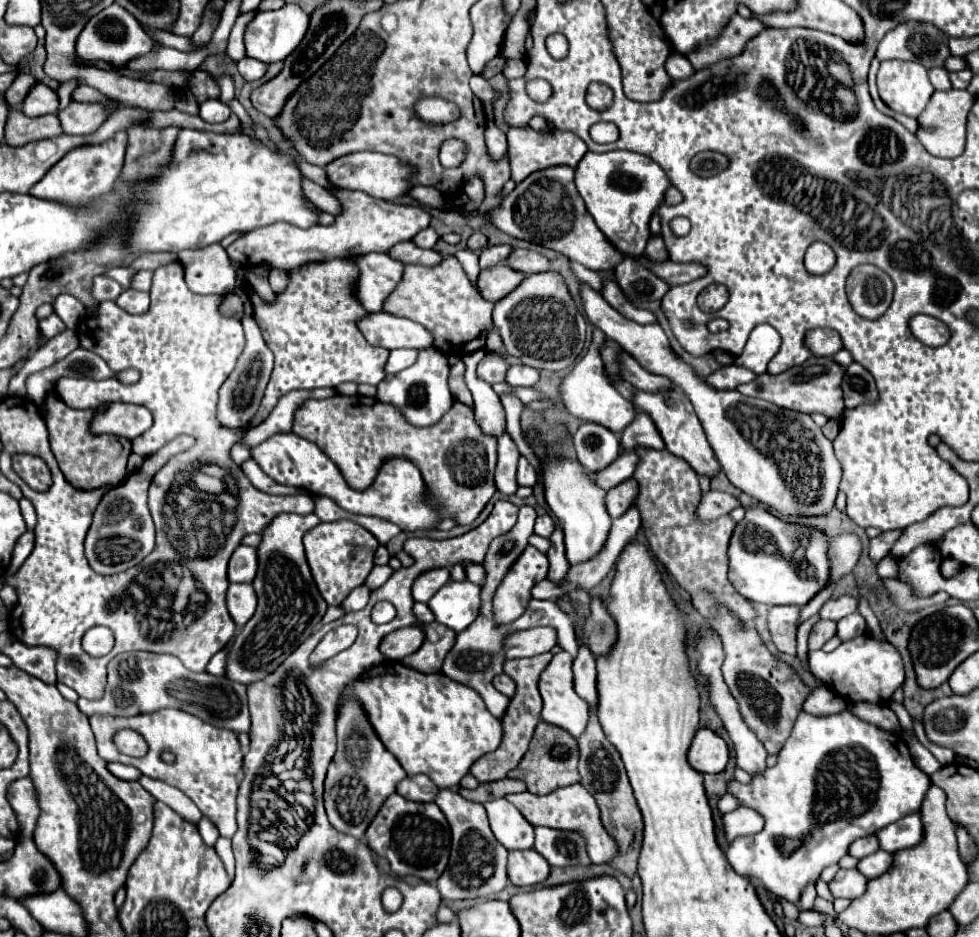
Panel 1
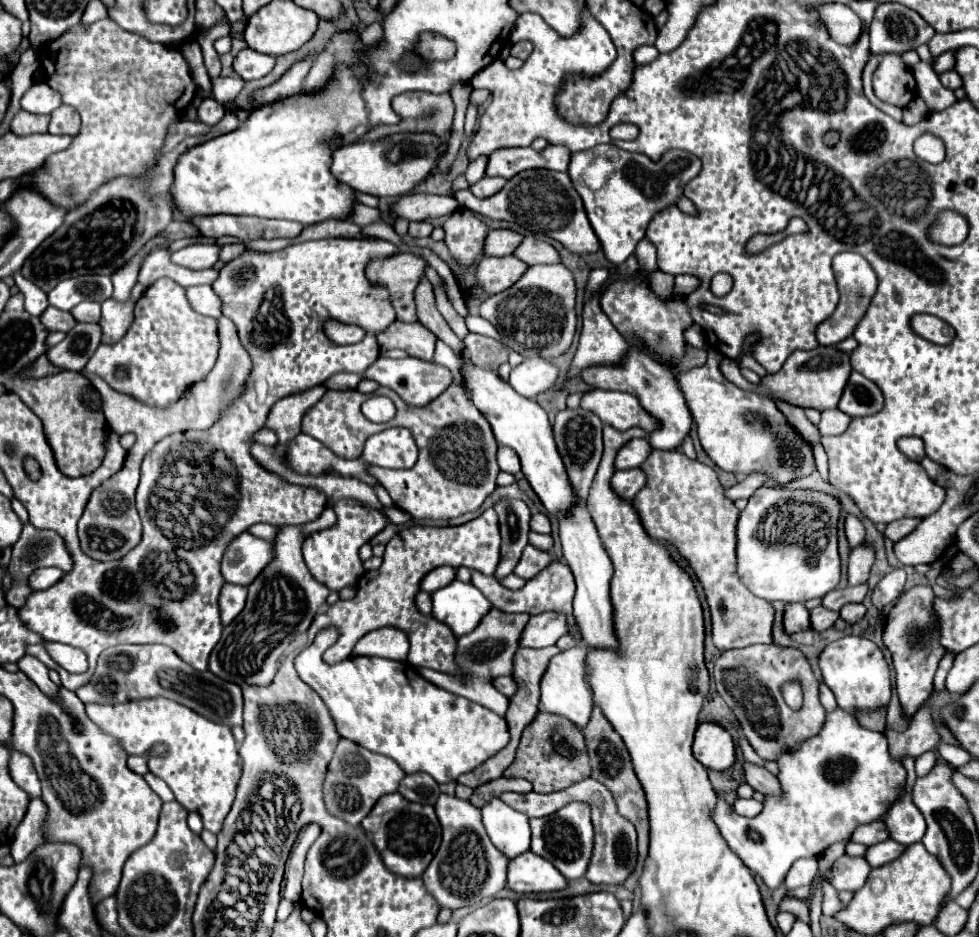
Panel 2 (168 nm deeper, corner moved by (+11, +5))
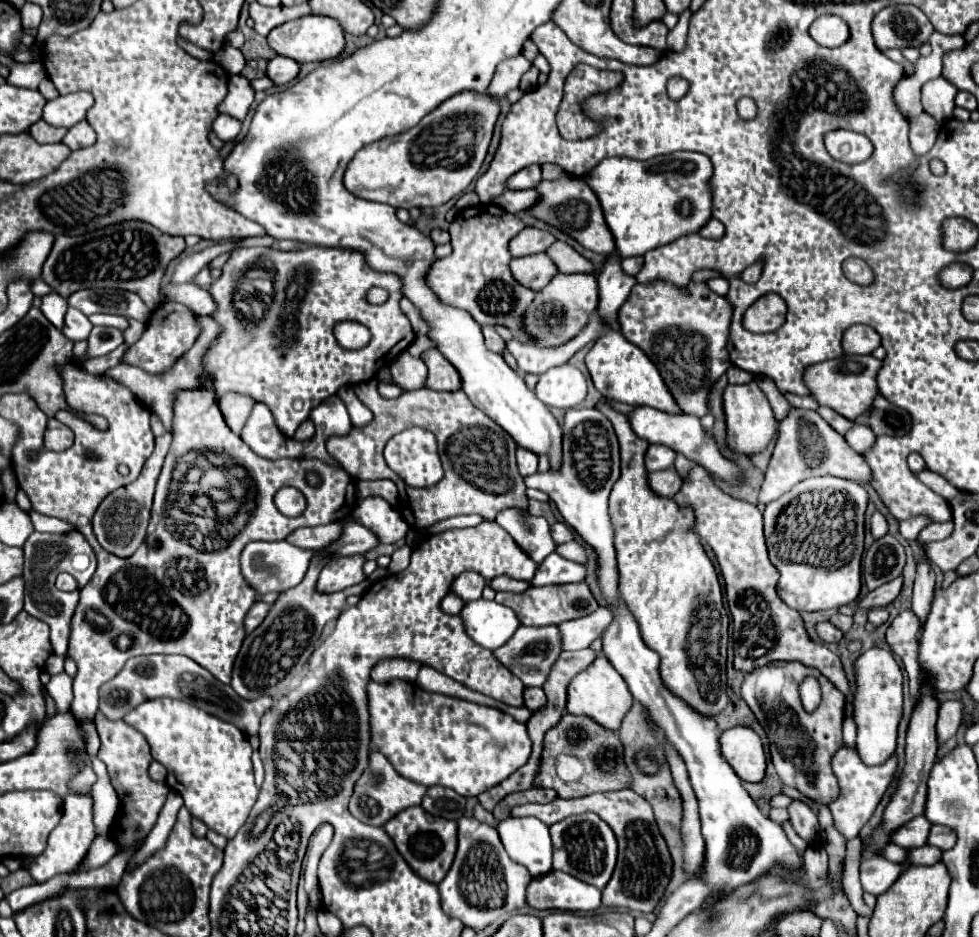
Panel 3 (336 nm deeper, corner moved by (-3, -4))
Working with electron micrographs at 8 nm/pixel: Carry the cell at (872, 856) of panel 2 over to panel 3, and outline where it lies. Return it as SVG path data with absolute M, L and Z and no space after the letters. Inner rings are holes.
M932 845L910 849L910 855L908 855L910 865L934 865L940 859L942 859L942 849L936 849Z

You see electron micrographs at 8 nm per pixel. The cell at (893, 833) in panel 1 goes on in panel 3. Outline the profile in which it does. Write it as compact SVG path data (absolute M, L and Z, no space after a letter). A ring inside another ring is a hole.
M934 825L934 833L930 833L930 845L938 849L952 849L956 843L956 831L946 825Z

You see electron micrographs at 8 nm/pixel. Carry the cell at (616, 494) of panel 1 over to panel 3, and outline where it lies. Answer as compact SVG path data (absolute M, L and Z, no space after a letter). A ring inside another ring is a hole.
M674 467L662 469L662 471L652 471L648 479L650 479L650 487L658 495L664 495L664 497L674 497L682 487L682 477Z

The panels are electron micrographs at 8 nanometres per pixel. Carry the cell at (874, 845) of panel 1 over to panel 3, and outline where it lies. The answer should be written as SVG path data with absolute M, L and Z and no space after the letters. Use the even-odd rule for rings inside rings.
M922 815L922 817L916 817L914 821L908 821L906 825L902 825L902 829L898 829L892 837L892 843L900 845L900 847L906 847L906 849L914 849L914 847L922 847L926 845L928 841L928 835L930 835L930 827L932 823Z

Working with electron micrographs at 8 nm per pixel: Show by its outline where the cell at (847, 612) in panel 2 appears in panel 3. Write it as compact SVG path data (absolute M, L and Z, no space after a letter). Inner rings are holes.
M884 607L872 609L872 611L868 613L868 621L870 621L870 623L874 623L876 627L878 627L878 625L884 625L884 623L888 621L888 617L890 617L890 613L888 613Z

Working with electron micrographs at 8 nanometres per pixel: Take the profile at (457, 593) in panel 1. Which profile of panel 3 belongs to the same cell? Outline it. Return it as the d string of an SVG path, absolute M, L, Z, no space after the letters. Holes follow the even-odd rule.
M470 601L462 609L462 619L466 625L466 633L486 649L498 649L504 645L520 627L516 613L500 605L496 601Z

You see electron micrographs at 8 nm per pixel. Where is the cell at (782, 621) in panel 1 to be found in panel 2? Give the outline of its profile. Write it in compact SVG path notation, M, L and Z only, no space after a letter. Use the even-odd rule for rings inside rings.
M786 604L784 608L784 632L786 634L794 634L800 630L808 630L808 610L804 614L804 604Z

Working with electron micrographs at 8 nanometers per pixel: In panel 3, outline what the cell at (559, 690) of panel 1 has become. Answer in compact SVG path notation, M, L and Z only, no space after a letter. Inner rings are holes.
M600 655L594 661L594 665L590 665L590 669L586 669L578 677L574 677L574 683L570 683L570 689L568 689L568 711L572 715L594 717L594 721L598 721L600 725L606 725L606 729L612 729L612 731L620 729L620 723L626 717L626 713L630 711L632 703L634 703L634 697L626 685L626 681L604 655Z

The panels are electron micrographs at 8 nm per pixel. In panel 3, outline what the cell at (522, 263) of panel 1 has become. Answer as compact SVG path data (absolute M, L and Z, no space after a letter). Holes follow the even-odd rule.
M556 241L546 253L558 265L560 273L594 273L592 261L574 251L566 241Z

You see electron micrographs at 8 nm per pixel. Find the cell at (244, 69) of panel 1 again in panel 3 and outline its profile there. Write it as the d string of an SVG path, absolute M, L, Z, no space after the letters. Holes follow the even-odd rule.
M276 55L272 61L268 61L268 71L266 75L274 81L274 85L288 85L296 79L300 71L300 63L284 57L284 55Z

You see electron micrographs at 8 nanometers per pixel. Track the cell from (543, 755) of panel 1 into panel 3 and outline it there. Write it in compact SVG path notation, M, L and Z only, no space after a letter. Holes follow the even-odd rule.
M566 713L558 725L554 725L552 729L546 731L544 753L542 753L542 769L540 769L534 785L556 789L558 797L562 797L562 799L574 799L574 797L586 797L586 795L596 793L596 791L626 789L626 787L630 787L630 783L632 783L632 775L624 765L624 747L622 747L620 739L614 731L598 725L590 717L576 717L576 715L570 715L570 713ZM564 751L568 751L568 753L572 753L572 755L576 755L584 761L586 773L582 775L580 781L564 783L556 775L556 757Z

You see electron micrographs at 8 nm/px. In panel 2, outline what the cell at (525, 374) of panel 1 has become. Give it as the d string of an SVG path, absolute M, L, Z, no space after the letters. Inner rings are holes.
M524 360L520 366L512 368L508 382L520 396L534 400L540 392L546 392L548 388L552 388L556 378L558 378L558 368L550 360Z

